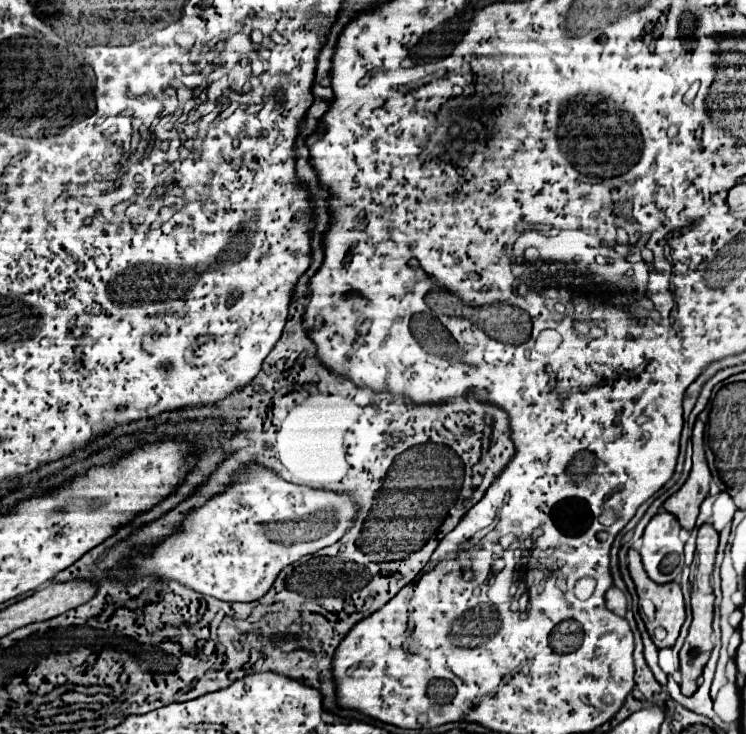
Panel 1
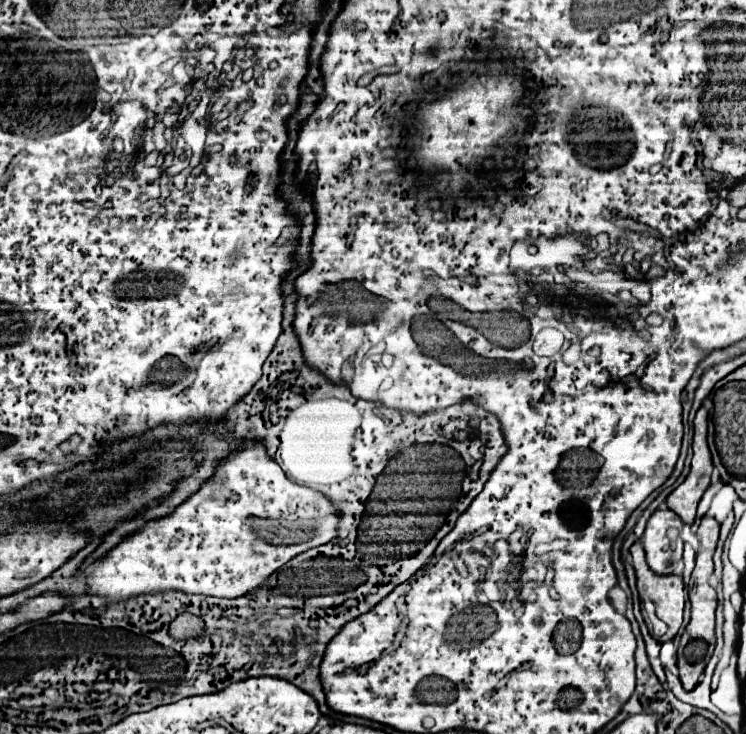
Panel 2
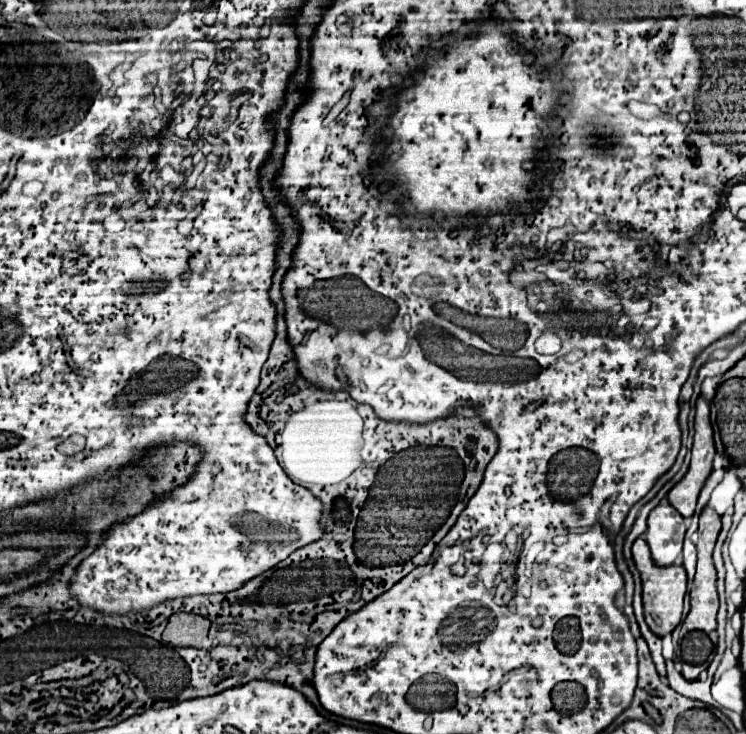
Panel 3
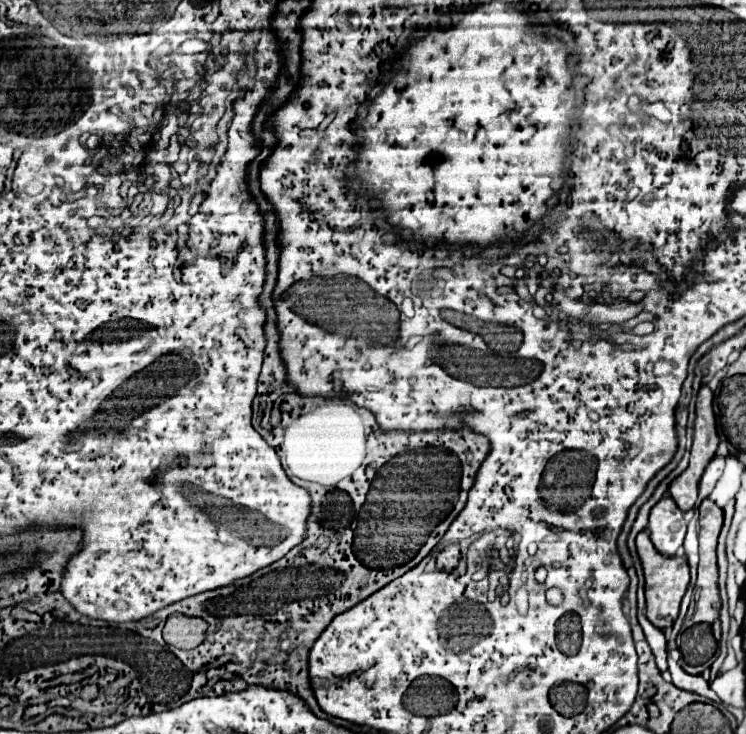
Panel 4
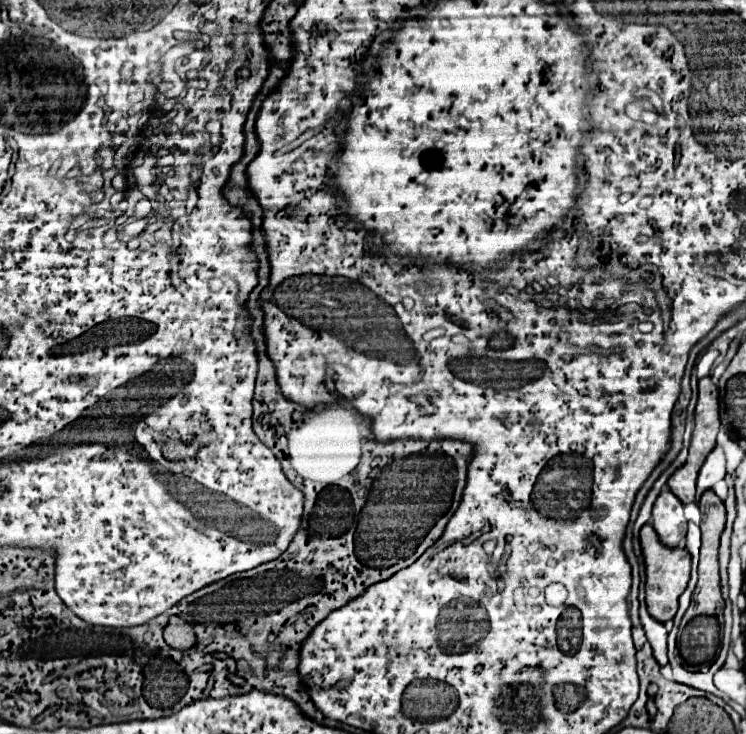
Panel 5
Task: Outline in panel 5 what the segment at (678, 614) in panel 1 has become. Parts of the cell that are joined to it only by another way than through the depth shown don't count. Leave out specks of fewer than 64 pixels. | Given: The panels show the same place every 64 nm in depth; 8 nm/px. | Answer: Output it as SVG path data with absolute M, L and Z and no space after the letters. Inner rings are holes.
M650 524L642 526L640 530L640 544L642 544L642 554L646 562L646 604L648 604L648 614L658 620L666 622L672 620L676 610L678 610L678 598L686 590L688 580L690 580L690 554L686 548L666 548L660 544L654 528Z

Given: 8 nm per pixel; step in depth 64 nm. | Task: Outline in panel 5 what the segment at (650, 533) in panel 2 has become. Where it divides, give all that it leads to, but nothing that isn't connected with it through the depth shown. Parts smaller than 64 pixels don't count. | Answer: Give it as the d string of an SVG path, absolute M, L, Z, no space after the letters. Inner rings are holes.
M668 488L662 490L652 508L652 528L656 530L660 542L664 542L668 548L680 546L682 538L686 536L684 506L674 494L670 494Z

